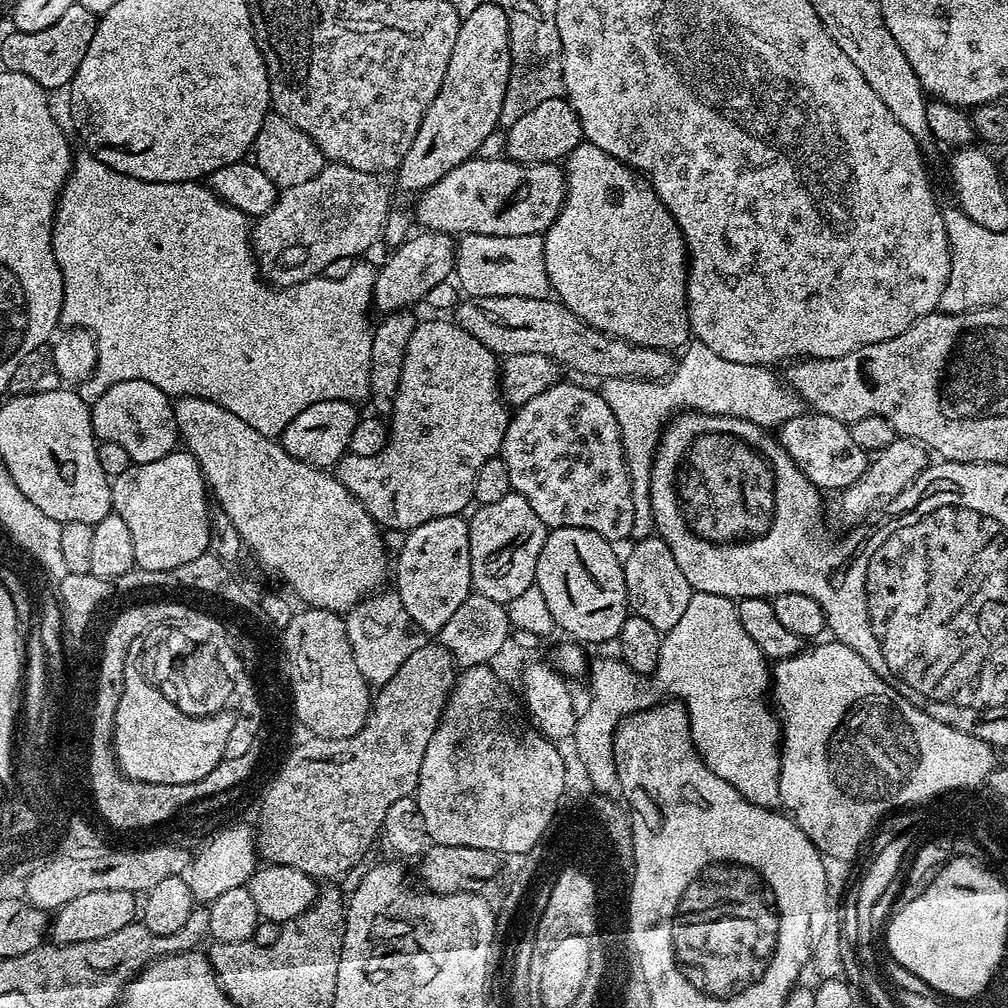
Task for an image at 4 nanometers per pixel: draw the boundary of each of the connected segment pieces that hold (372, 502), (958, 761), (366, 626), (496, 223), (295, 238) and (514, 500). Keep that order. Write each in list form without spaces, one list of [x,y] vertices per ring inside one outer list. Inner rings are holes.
[[[421,319],[417,323],[414,334],[410,334],[410,342],[406,346],[406,358],[402,362],[402,382],[398,382],[398,394],[390,413],[388,445],[378,454],[374,454],[373,456],[353,456],[346,454],[348,452],[350,434],[354,434],[354,426],[358,419],[358,413],[356,413],[357,405],[351,400],[327,400],[326,402],[314,402],[310,406],[306,406],[306,410],[299,412],[284,428],[284,433],[278,437],[278,443],[286,450],[286,454],[290,454],[294,458],[298,458],[315,468],[325,470],[334,469],[336,479],[340,480],[342,486],[354,498],[362,502],[365,510],[372,515],[372,519],[384,530],[393,528],[394,531],[400,532],[399,534],[407,534],[413,528],[422,526],[422,522],[430,522],[434,518],[461,515],[465,511],[463,508],[467,504],[471,505],[473,503],[474,478],[478,478],[478,470],[482,468],[483,463],[487,462],[491,456],[499,453],[502,446],[502,438],[506,434],[506,426],[510,419],[510,408],[509,405],[505,404],[503,395],[498,391],[498,381],[502,376],[502,368],[498,363],[498,357],[496,353],[491,352],[486,346],[482,346],[482,342],[478,342],[478,338],[474,338],[474,334],[470,334],[466,329],[461,328],[459,323],[453,322],[451,319],[449,320]]]
[[[816,642],[805,647],[793,660],[775,661],[770,672],[770,696],[778,709],[778,719],[782,725],[780,799],[787,815],[795,820],[796,825],[808,835],[810,842],[814,842],[814,846],[820,853],[828,858],[833,856],[836,860],[852,860],[860,852],[860,843],[864,839],[867,841],[873,835],[874,827],[889,814],[895,813],[892,812],[895,808],[908,808],[911,804],[922,803],[923,800],[932,802],[945,794],[955,793],[957,790],[976,790],[979,784],[983,785],[993,768],[997,767],[998,760],[995,756],[997,753],[994,751],[993,745],[988,744],[985,740],[974,738],[946,722],[938,722],[930,714],[926,714],[921,708],[911,704],[906,698],[902,698],[902,694],[898,694],[896,688],[891,688],[882,676],[874,674],[874,670],[870,670],[870,666],[866,666],[866,662],[862,662],[862,658],[858,654],[854,654],[854,650],[850,650],[850,646],[839,642],[820,643],[824,642]]]
[[[382,590],[364,597],[344,617],[354,664],[372,686],[388,682],[398,672],[398,667],[428,642],[427,635],[412,626],[405,607],[392,590]]]
[[[473,158],[420,191],[415,200],[415,223],[430,232],[543,237],[564,205],[564,169],[559,163],[519,164],[507,158]]]
[[[328,162],[310,181],[283,189],[277,195],[274,206],[270,206],[270,210],[266,210],[266,214],[259,217],[250,228],[252,254],[256,257],[259,275],[269,285],[289,288],[309,280],[311,276],[321,275],[326,266],[338,258],[363,257],[360,255],[370,251],[376,239],[378,242],[383,237],[390,211],[388,188],[380,180],[383,179],[377,173]]]
[[[513,491],[499,502],[481,504],[475,510],[468,520],[472,587],[476,594],[506,606],[527,587],[535,585],[538,554],[542,554],[549,529],[530,510],[530,502]]]

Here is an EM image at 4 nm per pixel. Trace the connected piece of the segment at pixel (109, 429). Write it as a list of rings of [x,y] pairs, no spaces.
[[[131,380],[130,382],[118,382],[110,386],[97,400],[91,401],[92,410],[92,432],[97,441],[105,440],[114,442],[130,454],[134,464],[145,464],[146,462],[158,462],[158,458],[166,458],[166,454],[177,451],[178,433],[174,422],[173,401],[154,382],[142,382]]]

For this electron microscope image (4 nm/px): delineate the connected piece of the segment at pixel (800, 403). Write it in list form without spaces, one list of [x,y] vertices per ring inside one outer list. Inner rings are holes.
[[[695,338],[685,345],[680,355],[671,375],[664,380],[616,378],[603,381],[600,388],[603,400],[618,420],[622,438],[634,507],[630,534],[633,541],[644,540],[655,531],[653,508],[649,500],[649,474],[656,447],[663,435],[664,423],[679,410],[742,418],[746,422],[754,422],[759,428],[776,430],[806,408],[804,401],[787,383],[772,373],[775,371],[771,367],[727,361]]]

